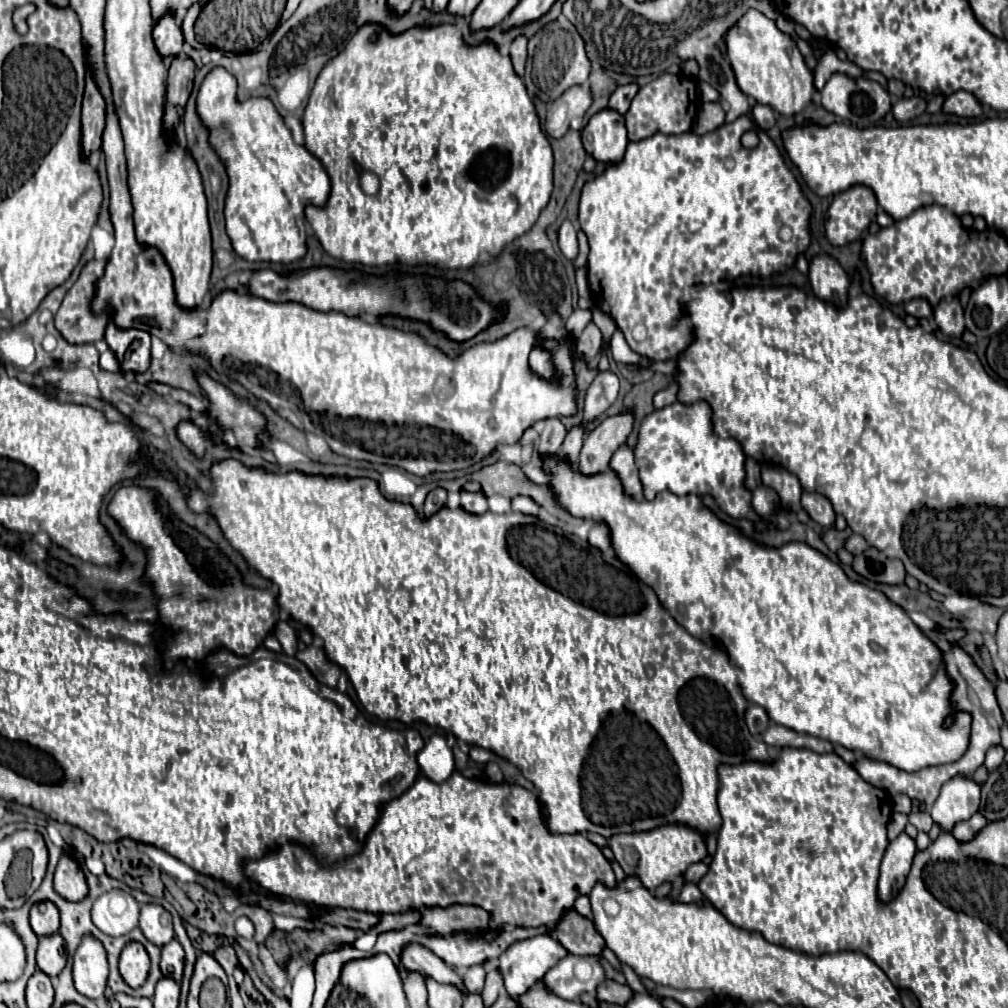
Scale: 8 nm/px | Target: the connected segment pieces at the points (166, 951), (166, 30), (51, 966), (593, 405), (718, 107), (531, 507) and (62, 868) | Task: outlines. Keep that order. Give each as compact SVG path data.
M170 940L166 946L162 946L160 968L162 968L164 976L170 976L176 982L180 982L182 968L184 968L184 950L176 940Z
M168 14L164 16L156 26L154 26L154 44L156 44L156 50L162 58L174 58L182 52L182 44L184 44L184 38L182 38L182 30L180 26L176 24L174 16Z
M58 932L50 936L42 936L38 940L36 962L38 962L38 968L46 972L50 978L60 974L60 970L66 964L66 950L64 950L64 940Z
M612 370L598 372L598 376L594 378L584 396L584 416L588 420L594 420L616 400L616 396L618 396L618 376Z
M706 102L706 104L702 104L702 110L700 110L692 130L696 134L708 134L724 124L724 116L726 116L726 112L720 102Z
M530 496L512 498L512 510L522 512L522 514L530 514L530 516L538 516L538 504Z
M64 852L58 860L56 874L54 874L54 888L60 896L64 896L66 900L72 900L72 902L78 902L88 894L86 876L84 876L78 860L74 860L70 856L70 852Z

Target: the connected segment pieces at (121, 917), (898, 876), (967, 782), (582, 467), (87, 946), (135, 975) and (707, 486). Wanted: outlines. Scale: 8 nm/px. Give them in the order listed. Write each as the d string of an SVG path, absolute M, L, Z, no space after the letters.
M108 890L92 906L92 922L108 936L128 934L138 926L140 904L124 890Z
M904 832L894 842L888 844L882 866L880 866L880 876L878 876L878 900L880 902L890 902L898 896L910 872L914 854L916 854L916 844Z
M954 776L940 790L938 800L932 806L932 820L942 832L952 832L958 822L970 820L980 806L980 786L964 776Z
M624 412L618 416L610 416L602 420L584 440L580 458L578 458L578 472L586 476L602 474L608 470L608 462L612 454L622 446L632 432L634 416Z
M90 934L82 936L82 942L74 954L74 986L80 994L96 1000L104 994L108 980L106 950L100 940Z
M128 942L120 954L120 974L132 986L138 988L144 984L150 970L150 958L140 942Z
M700 400L694 404L682 404L682 402L674 402L670 406L664 406L660 410L654 410L652 414L648 414L640 428L638 428L638 442L634 446L634 458L636 458L636 466L638 466L638 476L640 482L644 486L644 498L646 500L654 500L654 496L658 492L670 490L676 496L686 496L686 494L710 494L714 498L714 502L718 504L718 508L722 512L726 512L728 516L732 516L734 520L752 520L754 528L758 532L766 532L768 530L768 522L756 514L756 510L752 508L752 492L746 488L746 456L742 446L734 440L734 438L718 438L714 434L714 426L712 426L712 408L708 402Z

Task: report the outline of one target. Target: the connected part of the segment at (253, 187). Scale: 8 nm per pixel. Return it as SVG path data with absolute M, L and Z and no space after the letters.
M214 68L202 82L198 92L198 114L210 130L210 144L220 154L226 164L230 188L226 196L224 216L226 234L232 242L234 252L250 262L280 262L292 264L302 260L306 254L306 218L304 210L308 206L322 208L330 196L330 178L320 164L320 160L310 154L304 146L292 140L282 116L276 112L274 104L266 98L248 98L246 102L236 100L236 80L224 68Z

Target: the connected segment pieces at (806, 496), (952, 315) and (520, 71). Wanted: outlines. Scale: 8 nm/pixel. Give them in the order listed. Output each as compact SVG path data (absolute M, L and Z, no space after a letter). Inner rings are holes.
M802 490L802 508L810 514L812 520L816 520L820 526L830 526L834 522L834 508L830 506L828 498L824 498L818 492Z
M958 298L942 300L940 306L934 312L934 318L936 318L936 322L938 322L938 326L944 334L956 336L956 338L962 336L962 332L964 332L964 314L962 314Z
M518 36L512 46L510 46L510 58L512 58L512 66L514 66L514 72L522 78L524 76L524 64L526 64L526 38L524 36Z

